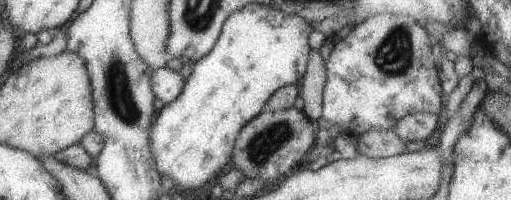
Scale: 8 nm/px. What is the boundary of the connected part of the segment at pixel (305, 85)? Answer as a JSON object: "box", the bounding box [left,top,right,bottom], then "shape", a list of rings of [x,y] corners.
{"box":[301,49,326,124],"shape":[[[313,49],[307,71],[301,79],[301,95],[305,102],[303,113],[316,124],[323,111],[323,92],[326,84],[326,67],[319,51]]]}

